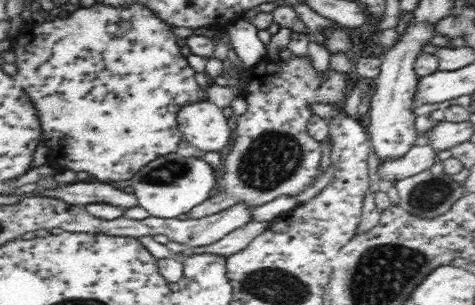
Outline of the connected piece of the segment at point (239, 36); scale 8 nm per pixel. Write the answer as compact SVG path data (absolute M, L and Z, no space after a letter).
M239 17L226 27L228 42L236 49L240 62L246 68L254 66L267 55L266 45L258 37L258 27Z

